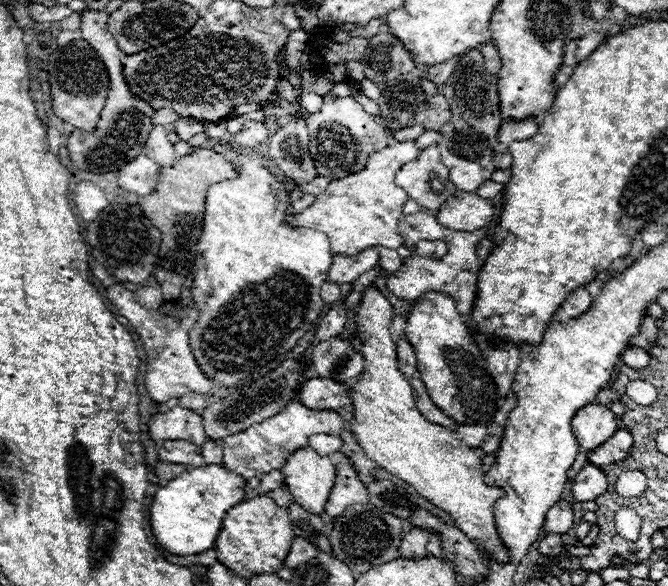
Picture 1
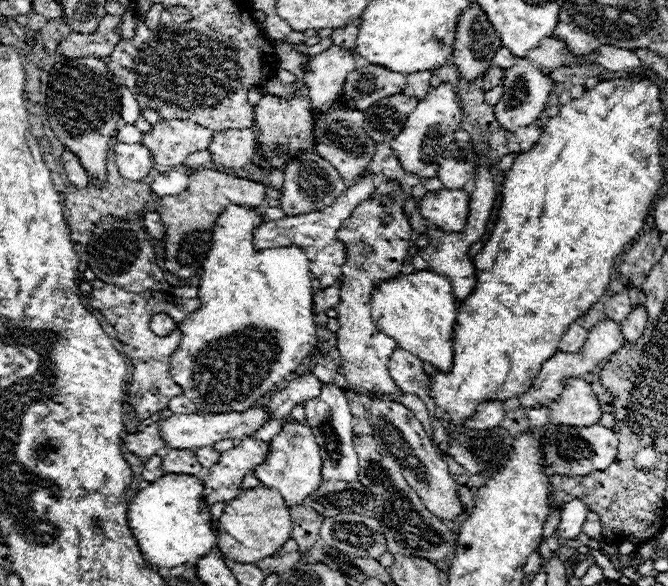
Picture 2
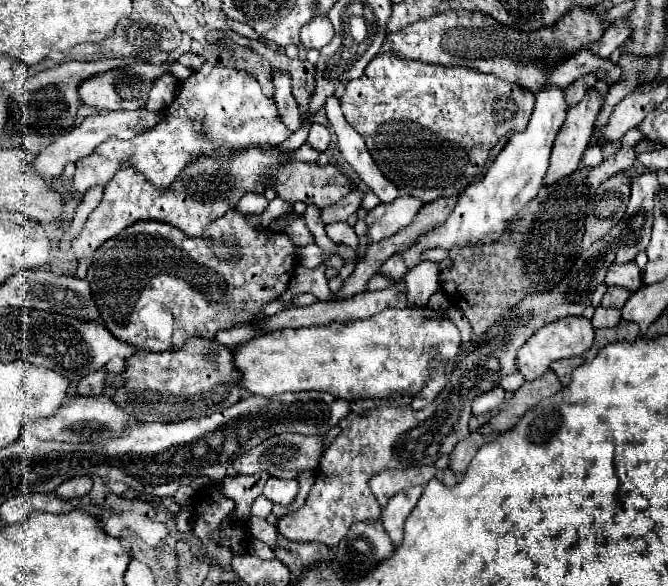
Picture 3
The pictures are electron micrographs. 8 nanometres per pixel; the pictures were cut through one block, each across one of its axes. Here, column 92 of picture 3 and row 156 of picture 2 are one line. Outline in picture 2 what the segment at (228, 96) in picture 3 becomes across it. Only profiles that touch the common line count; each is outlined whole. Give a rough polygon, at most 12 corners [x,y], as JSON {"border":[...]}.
{"border":[[160,120],[142,134],[154,164],[178,166],[204,150],[212,130]]}

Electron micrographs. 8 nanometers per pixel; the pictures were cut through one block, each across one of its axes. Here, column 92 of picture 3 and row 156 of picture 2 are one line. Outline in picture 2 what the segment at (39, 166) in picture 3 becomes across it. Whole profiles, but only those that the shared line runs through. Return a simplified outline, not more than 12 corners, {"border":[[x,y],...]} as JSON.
{"border":[[118,142],[118,172],[140,182],[154,168],[142,144]]}

